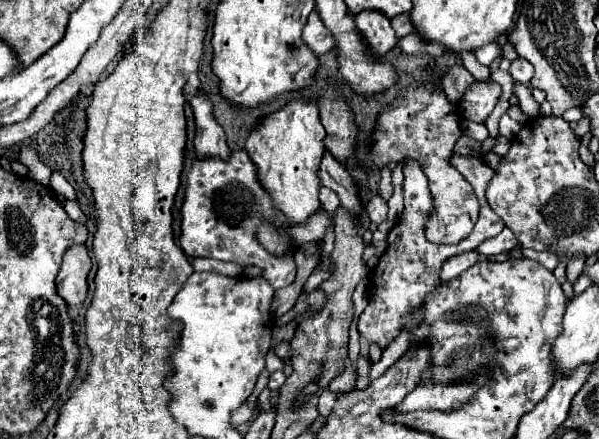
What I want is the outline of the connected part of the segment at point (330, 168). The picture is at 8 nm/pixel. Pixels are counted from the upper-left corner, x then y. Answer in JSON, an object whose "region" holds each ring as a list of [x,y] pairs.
{"region":[[[325,151],[323,155],[321,167],[319,167],[319,179],[325,187],[333,189],[339,195],[343,209],[347,209],[355,217],[361,213],[361,199],[357,199],[359,191],[357,191],[355,181],[329,151]]]}

